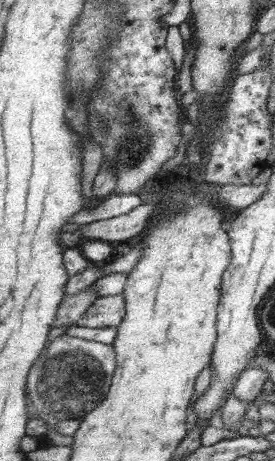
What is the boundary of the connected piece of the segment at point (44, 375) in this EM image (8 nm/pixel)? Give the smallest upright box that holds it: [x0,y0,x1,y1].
[26,334,116,420]

